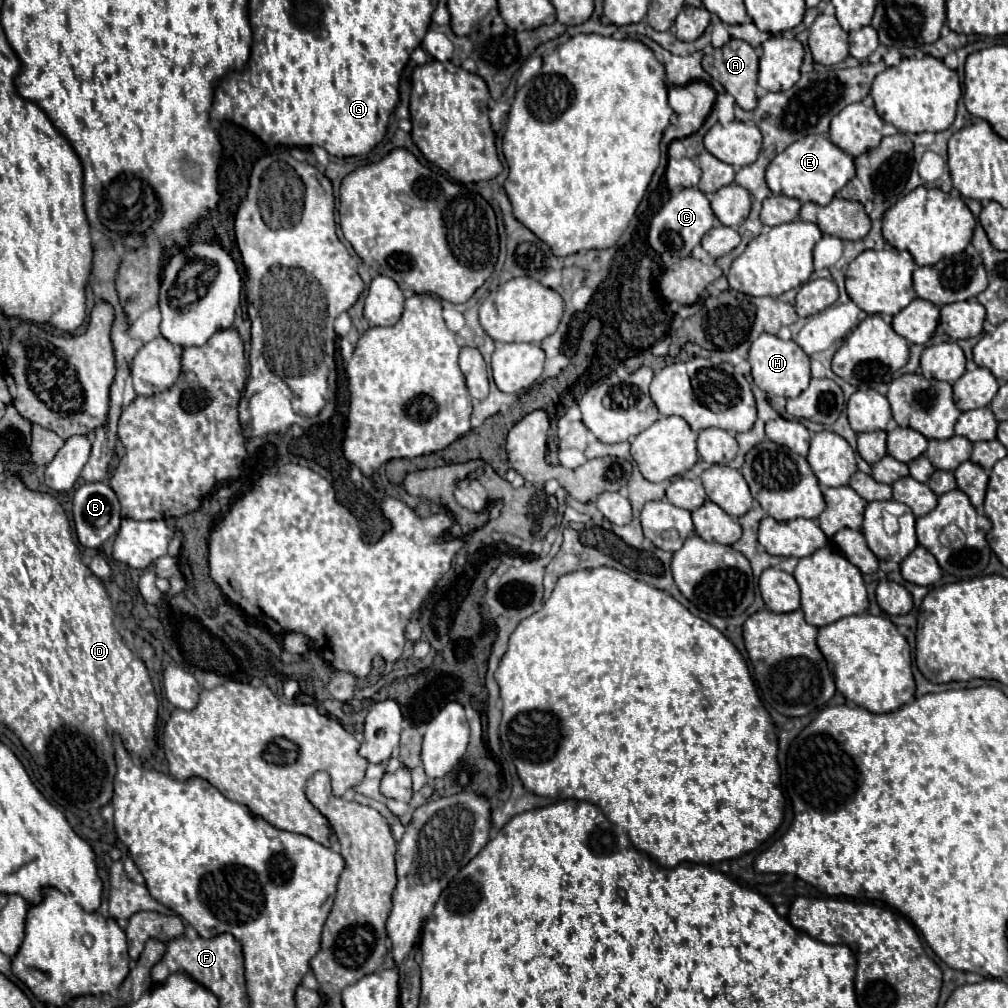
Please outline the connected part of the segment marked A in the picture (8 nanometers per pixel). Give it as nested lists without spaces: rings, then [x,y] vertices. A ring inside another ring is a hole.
[[[733,38],[725,46],[705,54],[701,64],[713,80],[723,84],[743,110],[753,110],[757,106],[755,88],[759,58],[747,42]]]

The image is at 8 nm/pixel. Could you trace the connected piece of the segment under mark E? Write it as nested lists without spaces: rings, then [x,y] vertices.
[[[811,134],[793,142],[787,150],[777,154],[767,166],[765,182],[773,194],[785,194],[799,202],[815,202],[827,206],[833,196],[855,176],[853,158],[839,150],[825,134]]]

